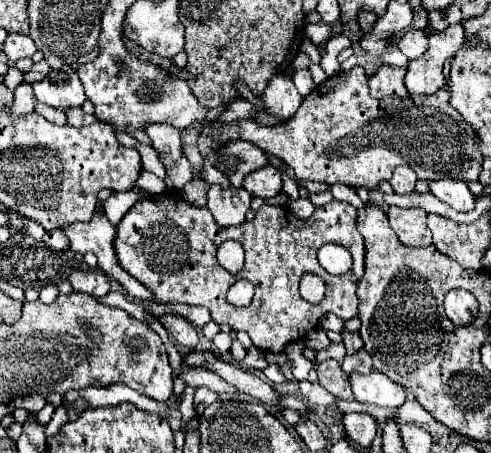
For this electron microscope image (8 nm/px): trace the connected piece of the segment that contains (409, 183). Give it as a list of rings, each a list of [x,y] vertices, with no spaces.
[[[395,167],[389,183],[393,185],[397,195],[407,195],[415,189],[415,181],[417,181],[417,175],[411,171],[411,167]]]

